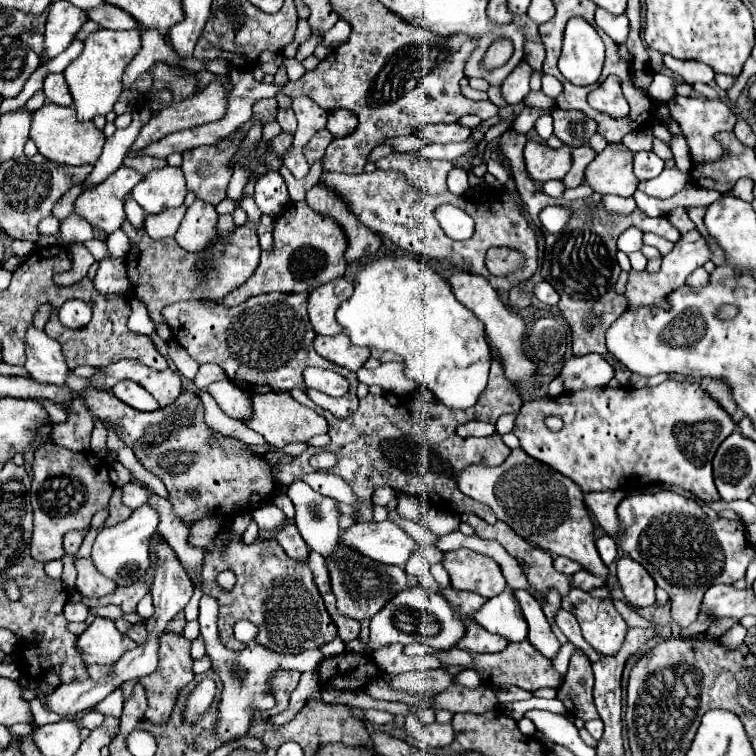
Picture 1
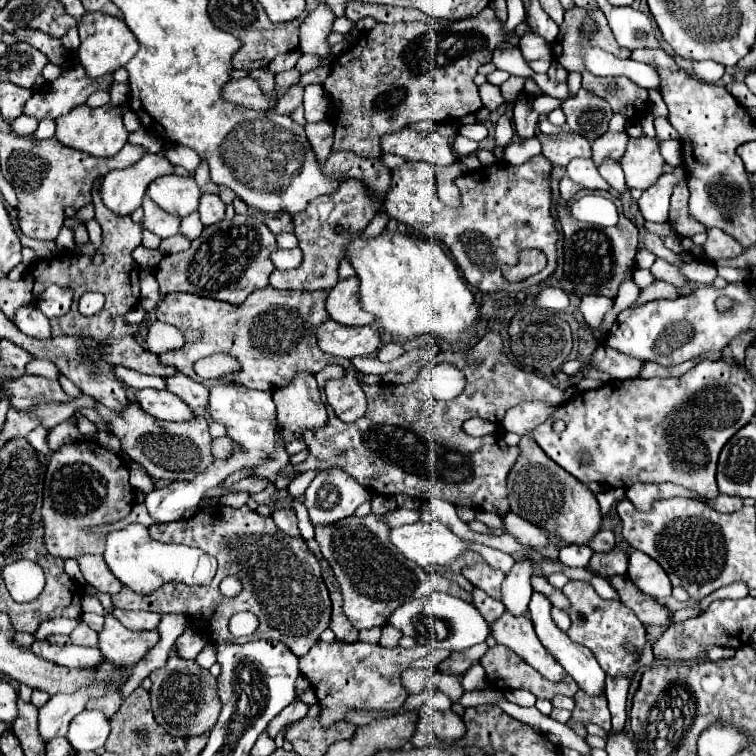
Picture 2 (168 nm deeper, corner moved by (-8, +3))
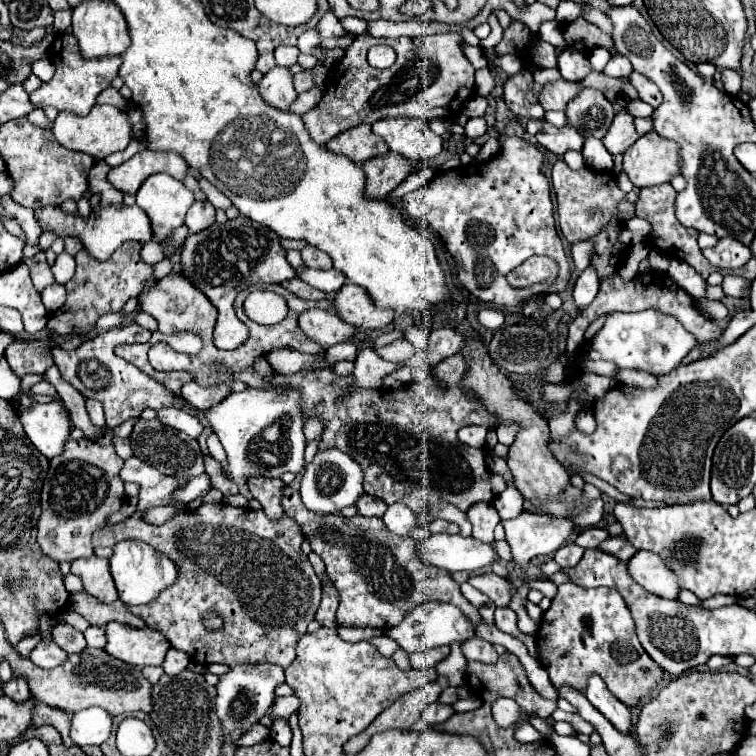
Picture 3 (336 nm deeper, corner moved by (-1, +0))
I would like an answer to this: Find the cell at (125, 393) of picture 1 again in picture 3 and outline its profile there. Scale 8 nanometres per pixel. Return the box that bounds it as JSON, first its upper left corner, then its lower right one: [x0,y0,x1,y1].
[157,409,203,439]

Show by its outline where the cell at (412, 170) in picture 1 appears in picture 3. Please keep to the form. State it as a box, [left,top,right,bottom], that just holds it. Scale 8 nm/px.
[373,117,443,161]

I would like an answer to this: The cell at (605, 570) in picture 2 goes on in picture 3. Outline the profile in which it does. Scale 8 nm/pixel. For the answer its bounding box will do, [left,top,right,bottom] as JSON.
[599,535,637,561]

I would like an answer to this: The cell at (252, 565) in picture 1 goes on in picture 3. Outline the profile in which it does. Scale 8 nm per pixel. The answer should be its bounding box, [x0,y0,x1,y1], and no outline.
[93,456,321,667]

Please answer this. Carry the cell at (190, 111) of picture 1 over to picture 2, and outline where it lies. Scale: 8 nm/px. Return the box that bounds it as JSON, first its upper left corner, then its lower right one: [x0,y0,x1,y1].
[222,76,270,110]

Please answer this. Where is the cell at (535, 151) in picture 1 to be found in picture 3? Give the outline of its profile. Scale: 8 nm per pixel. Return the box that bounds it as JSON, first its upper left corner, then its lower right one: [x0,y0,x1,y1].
[535,121,583,155]

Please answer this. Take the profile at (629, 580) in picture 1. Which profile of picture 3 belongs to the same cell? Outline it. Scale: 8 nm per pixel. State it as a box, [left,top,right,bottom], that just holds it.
[629,551,681,599]

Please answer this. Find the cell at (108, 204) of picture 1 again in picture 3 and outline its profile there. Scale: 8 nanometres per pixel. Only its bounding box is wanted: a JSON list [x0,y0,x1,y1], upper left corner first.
[109,151,189,195]

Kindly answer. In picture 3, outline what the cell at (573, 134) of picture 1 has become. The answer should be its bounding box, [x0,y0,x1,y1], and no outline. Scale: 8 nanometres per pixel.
[565,89,615,139]

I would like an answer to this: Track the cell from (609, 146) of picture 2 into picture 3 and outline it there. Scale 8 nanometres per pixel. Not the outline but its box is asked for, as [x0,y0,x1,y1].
[603,109,639,155]

